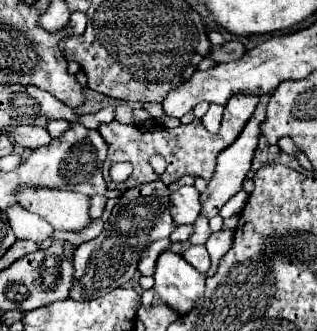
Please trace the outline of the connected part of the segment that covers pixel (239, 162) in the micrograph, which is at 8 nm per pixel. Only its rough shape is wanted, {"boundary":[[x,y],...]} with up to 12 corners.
{"boundary":[[263,95],[245,131],[217,161],[201,195],[205,217],[241,191],[265,121]]}

